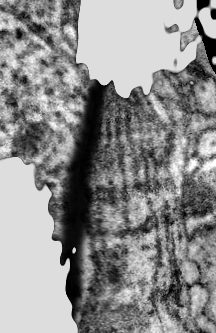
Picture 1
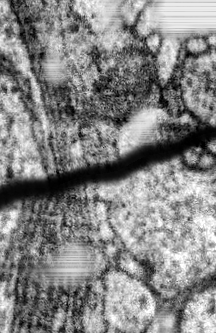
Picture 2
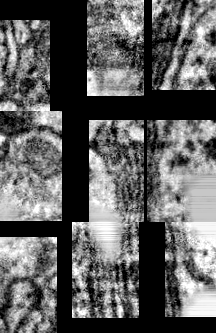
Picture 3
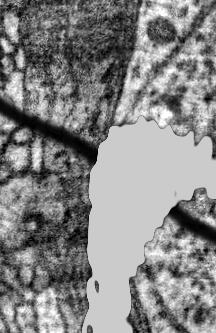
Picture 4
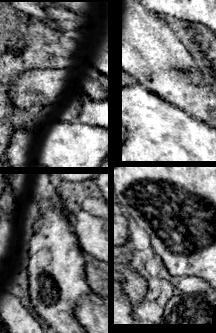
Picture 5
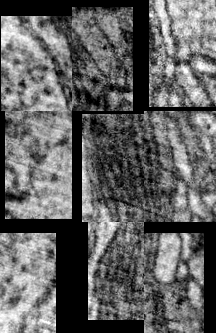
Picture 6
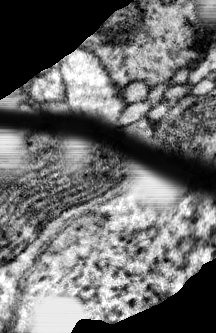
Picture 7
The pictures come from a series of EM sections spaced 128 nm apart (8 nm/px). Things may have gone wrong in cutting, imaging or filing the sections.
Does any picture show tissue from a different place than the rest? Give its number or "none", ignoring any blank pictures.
5

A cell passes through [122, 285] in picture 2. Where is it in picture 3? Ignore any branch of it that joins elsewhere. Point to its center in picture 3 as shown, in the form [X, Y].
[35, 332]

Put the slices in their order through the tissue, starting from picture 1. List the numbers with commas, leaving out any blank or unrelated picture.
1, 6, 4, 7, 3, 2

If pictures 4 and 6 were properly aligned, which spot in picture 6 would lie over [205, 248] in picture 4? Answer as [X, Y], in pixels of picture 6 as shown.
[16, 211]

